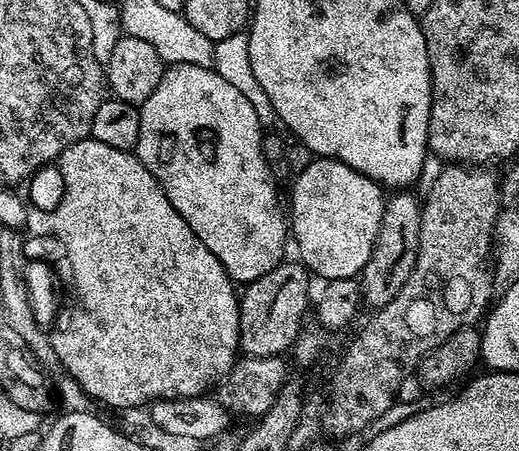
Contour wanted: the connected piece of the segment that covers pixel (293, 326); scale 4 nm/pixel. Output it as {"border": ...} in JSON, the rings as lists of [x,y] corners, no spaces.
{"border":[[[281,261],[266,276],[247,283],[243,287],[240,299],[240,350],[250,358],[280,356],[295,347],[297,338],[302,333],[300,321],[304,313],[309,313],[308,278],[310,274],[299,261]]]}

